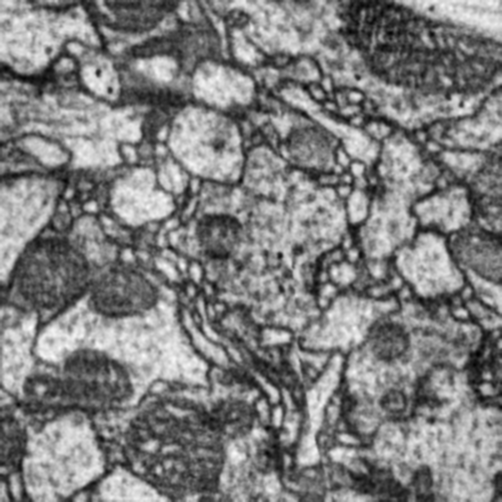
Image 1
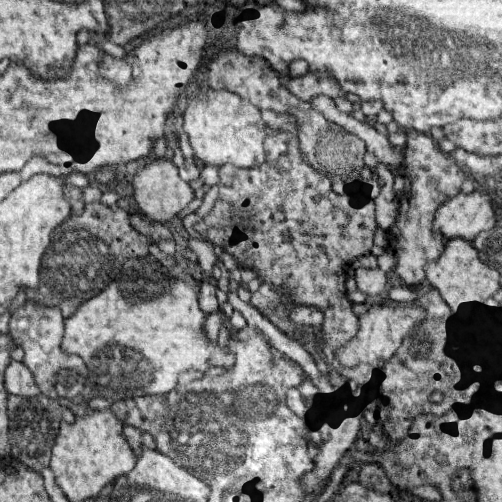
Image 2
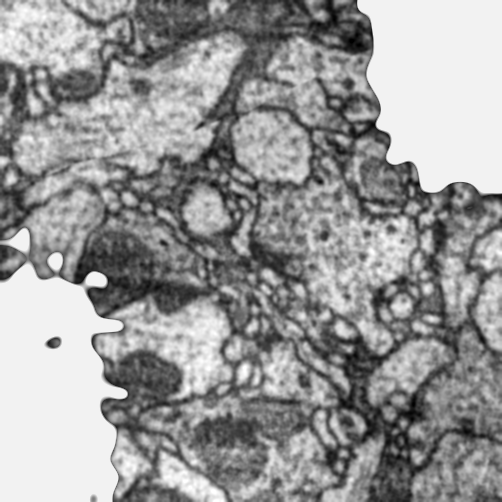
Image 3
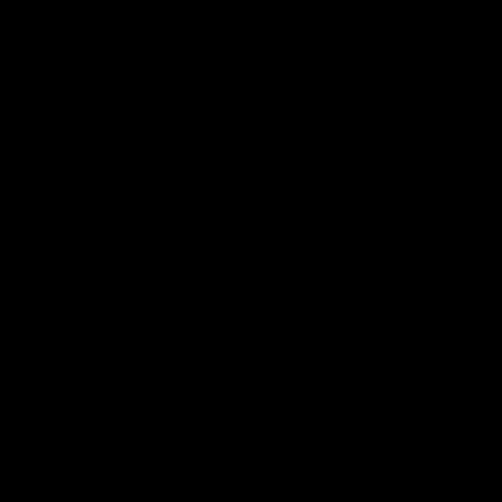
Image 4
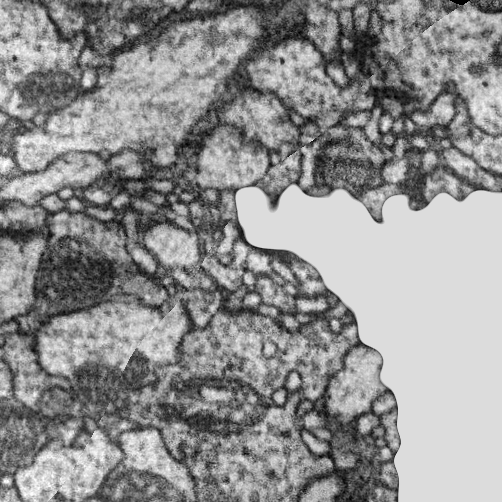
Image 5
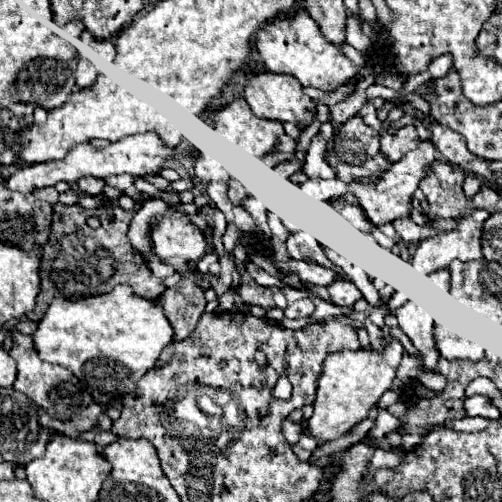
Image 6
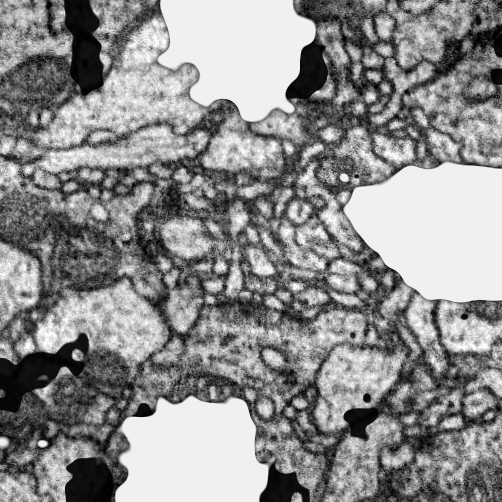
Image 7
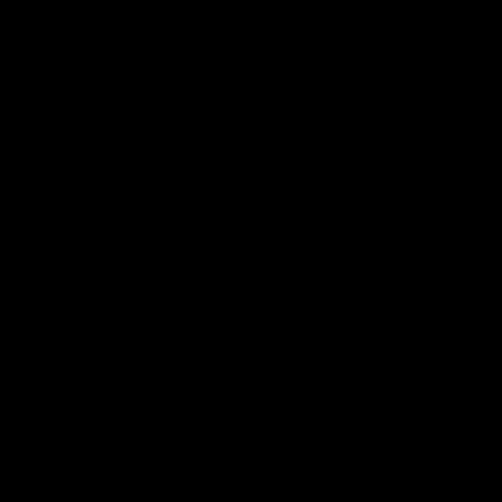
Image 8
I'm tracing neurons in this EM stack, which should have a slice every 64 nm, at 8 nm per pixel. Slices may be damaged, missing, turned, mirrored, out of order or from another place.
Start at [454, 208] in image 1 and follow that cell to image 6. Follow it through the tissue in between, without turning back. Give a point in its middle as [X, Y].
[464, 243]

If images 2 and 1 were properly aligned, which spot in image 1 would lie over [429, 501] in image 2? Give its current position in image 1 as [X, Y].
[391, 499]

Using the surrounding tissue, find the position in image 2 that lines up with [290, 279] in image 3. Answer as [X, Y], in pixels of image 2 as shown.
[253, 263]

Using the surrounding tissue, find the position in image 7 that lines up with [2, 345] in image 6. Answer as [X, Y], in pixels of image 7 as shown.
[6, 339]

